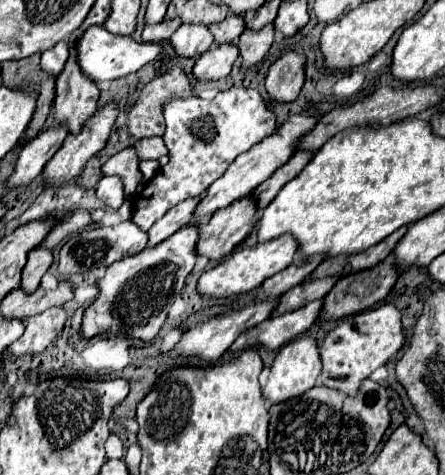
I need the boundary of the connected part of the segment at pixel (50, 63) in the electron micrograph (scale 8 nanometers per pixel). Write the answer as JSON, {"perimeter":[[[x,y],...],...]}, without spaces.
{"perimeter":[[[59,41],[59,45],[47,49],[47,53],[41,55],[41,67],[43,67],[47,73],[55,73],[55,77],[57,77],[57,75],[59,75],[59,69],[63,69],[67,57],[69,57],[67,41]]]}

